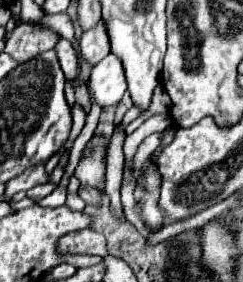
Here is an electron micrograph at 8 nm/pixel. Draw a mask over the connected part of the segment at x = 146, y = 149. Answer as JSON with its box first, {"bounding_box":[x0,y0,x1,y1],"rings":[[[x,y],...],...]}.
{"bounding_box":[132,133,162,181],"rings":[[[154,133],[154,135],[150,135],[150,137],[146,137],[140,145],[138,145],[138,151],[136,151],[136,155],[134,155],[134,161],[132,161],[132,173],[134,173],[134,181],[140,177],[140,169],[142,169],[142,165],[144,165],[144,161],[154,153],[154,149],[158,147],[158,143],[160,143],[160,137],[162,137],[162,133]]]}

